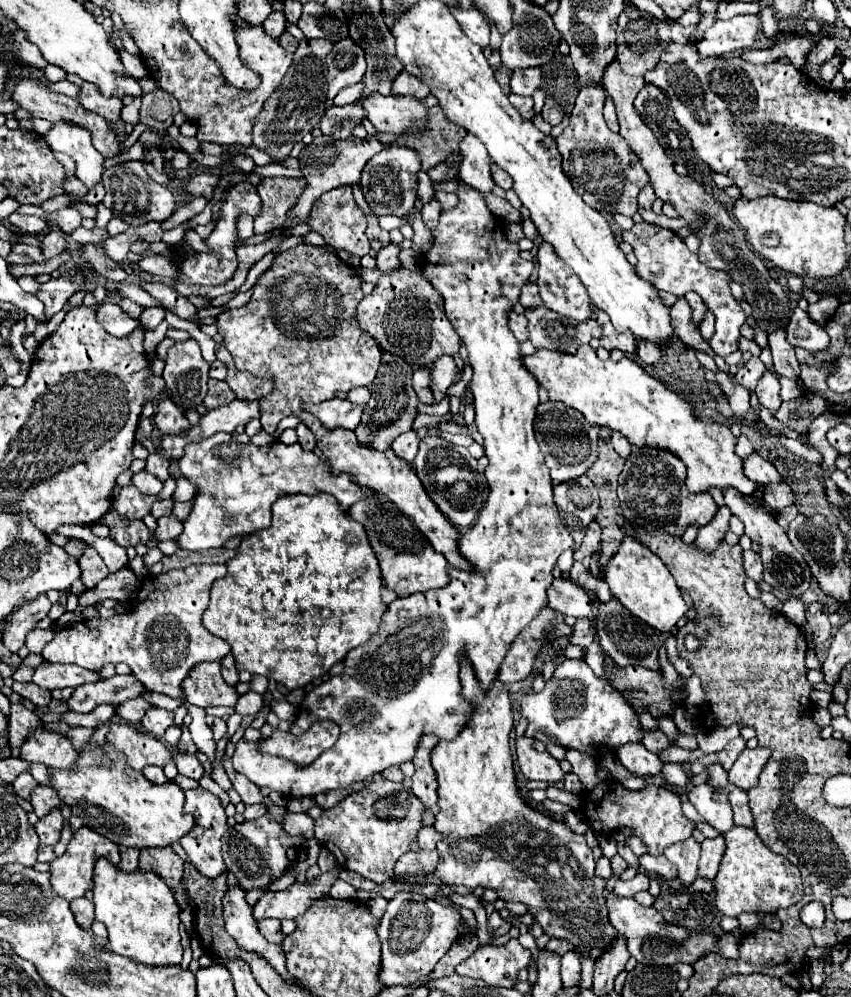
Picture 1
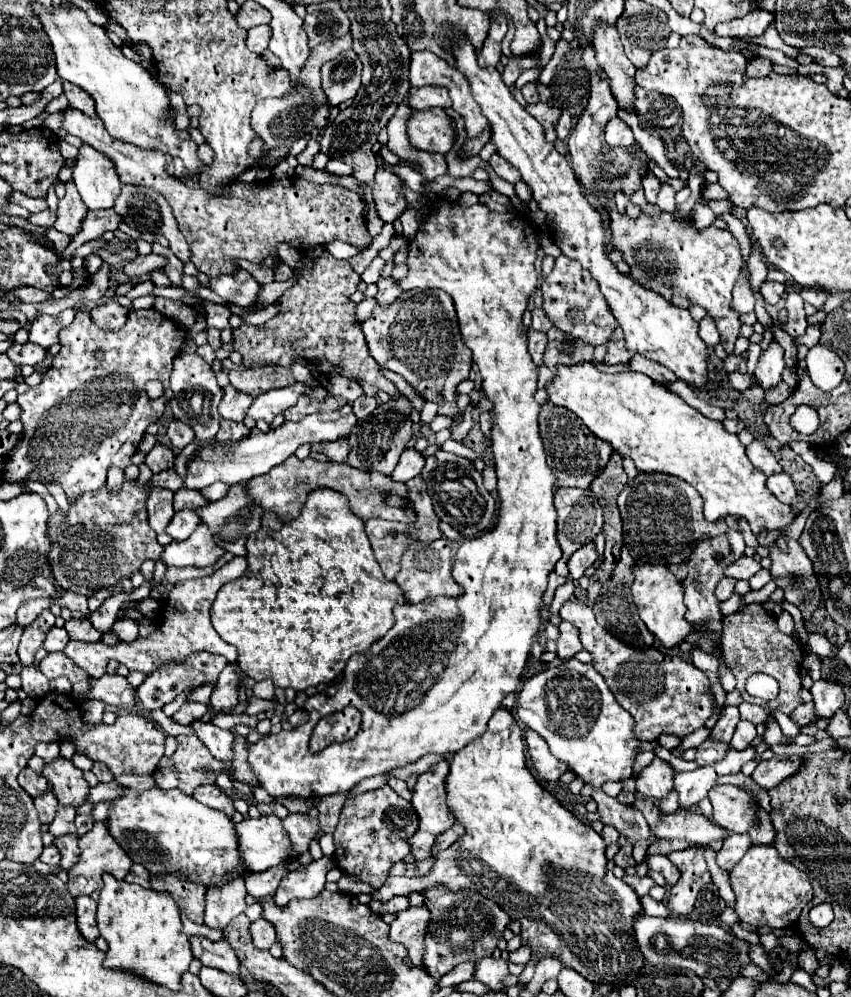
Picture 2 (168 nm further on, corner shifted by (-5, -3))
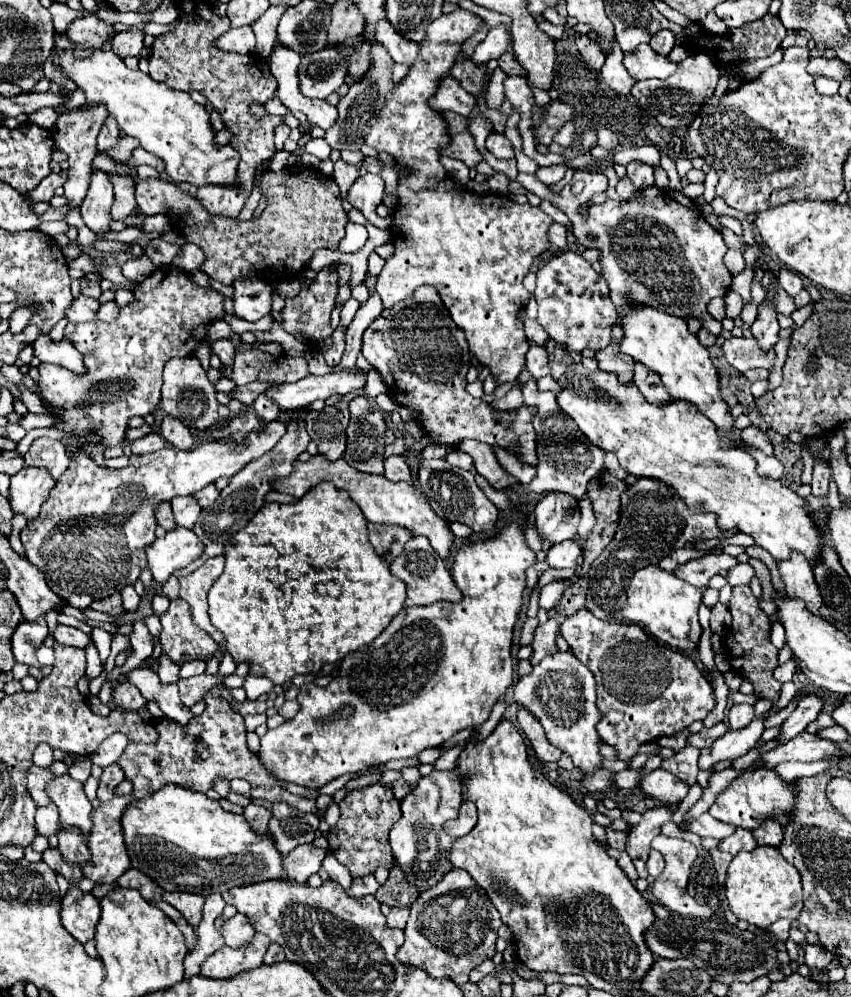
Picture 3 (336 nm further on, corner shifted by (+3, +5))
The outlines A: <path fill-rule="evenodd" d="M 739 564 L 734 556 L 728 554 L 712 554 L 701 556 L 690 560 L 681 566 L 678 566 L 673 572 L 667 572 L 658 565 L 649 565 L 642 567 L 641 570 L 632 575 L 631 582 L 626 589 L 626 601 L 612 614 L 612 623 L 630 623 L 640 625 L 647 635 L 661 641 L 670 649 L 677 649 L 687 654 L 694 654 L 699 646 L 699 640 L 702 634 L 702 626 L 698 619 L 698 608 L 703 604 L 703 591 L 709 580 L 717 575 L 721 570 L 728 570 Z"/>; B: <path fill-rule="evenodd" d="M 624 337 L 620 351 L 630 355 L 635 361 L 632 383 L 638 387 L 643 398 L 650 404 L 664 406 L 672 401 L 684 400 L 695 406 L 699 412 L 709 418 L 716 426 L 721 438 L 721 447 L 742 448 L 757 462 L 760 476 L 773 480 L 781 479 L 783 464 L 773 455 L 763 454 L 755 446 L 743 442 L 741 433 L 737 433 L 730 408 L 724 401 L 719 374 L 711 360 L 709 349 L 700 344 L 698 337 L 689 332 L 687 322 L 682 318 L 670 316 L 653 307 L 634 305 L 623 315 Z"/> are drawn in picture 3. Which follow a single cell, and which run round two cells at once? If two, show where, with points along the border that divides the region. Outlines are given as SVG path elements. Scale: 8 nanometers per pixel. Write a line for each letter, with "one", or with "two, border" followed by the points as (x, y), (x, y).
A: two, border (671, 573), (686, 581), (700, 589)
B: two, border (635, 362), (639, 361), (658, 376), (672, 400)

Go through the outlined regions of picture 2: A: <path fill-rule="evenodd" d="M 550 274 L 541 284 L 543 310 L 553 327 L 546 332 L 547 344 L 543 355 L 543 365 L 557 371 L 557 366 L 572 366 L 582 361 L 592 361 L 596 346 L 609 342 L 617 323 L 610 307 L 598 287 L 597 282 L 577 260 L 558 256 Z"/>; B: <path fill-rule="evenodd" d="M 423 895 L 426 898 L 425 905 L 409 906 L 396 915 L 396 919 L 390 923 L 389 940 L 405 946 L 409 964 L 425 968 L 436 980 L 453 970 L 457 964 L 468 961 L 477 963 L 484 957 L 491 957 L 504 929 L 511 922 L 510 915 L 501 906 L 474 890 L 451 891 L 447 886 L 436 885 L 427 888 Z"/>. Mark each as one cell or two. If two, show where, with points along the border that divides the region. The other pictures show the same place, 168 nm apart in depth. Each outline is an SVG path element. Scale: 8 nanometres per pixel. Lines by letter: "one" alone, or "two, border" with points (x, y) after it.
A: two, border (553, 326), (555, 325), (563, 332), (583, 340), (594, 347)
B: two, border (425, 905), (430, 912), (422, 951), (422, 964), (425, 967)

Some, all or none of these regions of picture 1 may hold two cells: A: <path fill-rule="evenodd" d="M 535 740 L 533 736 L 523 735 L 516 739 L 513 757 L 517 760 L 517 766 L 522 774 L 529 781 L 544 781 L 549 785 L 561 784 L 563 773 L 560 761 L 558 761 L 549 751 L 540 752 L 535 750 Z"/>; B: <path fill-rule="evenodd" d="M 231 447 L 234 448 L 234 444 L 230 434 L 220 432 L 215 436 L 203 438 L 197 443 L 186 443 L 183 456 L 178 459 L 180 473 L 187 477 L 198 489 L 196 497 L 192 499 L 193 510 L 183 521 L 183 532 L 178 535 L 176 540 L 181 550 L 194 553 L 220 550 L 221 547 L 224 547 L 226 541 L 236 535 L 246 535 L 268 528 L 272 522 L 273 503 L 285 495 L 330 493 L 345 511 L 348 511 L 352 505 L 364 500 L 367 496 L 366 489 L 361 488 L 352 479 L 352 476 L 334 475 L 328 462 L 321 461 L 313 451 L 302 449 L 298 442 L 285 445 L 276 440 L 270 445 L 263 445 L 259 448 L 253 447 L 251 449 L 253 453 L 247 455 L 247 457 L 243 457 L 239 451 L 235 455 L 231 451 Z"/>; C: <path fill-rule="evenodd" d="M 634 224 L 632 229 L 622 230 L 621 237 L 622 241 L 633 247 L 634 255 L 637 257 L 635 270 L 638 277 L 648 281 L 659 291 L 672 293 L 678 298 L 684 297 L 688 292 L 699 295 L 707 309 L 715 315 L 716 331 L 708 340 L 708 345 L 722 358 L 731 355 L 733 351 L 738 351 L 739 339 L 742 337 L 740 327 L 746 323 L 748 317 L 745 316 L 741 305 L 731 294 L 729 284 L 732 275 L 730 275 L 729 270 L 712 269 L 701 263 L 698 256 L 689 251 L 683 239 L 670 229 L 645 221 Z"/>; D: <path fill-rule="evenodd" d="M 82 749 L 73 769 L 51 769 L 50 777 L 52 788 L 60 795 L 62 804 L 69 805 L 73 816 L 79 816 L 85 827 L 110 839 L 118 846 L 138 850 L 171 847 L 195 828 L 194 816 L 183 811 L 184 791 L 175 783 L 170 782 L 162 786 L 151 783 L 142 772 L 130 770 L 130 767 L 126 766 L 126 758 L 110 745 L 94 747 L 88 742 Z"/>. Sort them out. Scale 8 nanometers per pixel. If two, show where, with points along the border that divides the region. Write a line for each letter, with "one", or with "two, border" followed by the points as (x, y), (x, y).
A: one
B: one
C: one
D: one

